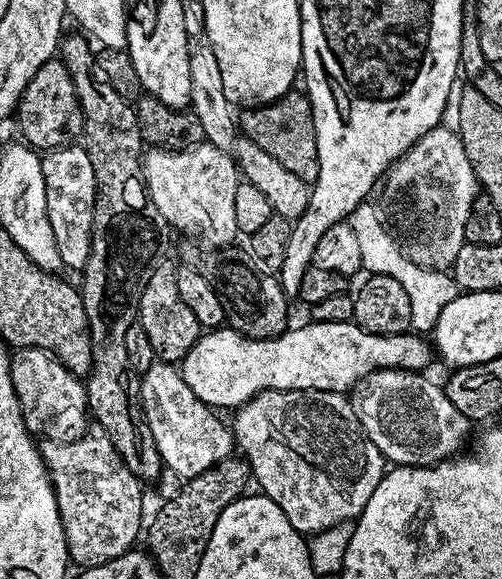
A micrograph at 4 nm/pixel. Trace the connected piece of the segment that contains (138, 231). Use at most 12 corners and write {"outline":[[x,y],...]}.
{"outline":[[91,41],[60,59],[96,174],[80,283],[93,423],[139,482],[164,472],[124,334],[172,229],[135,105]]}

